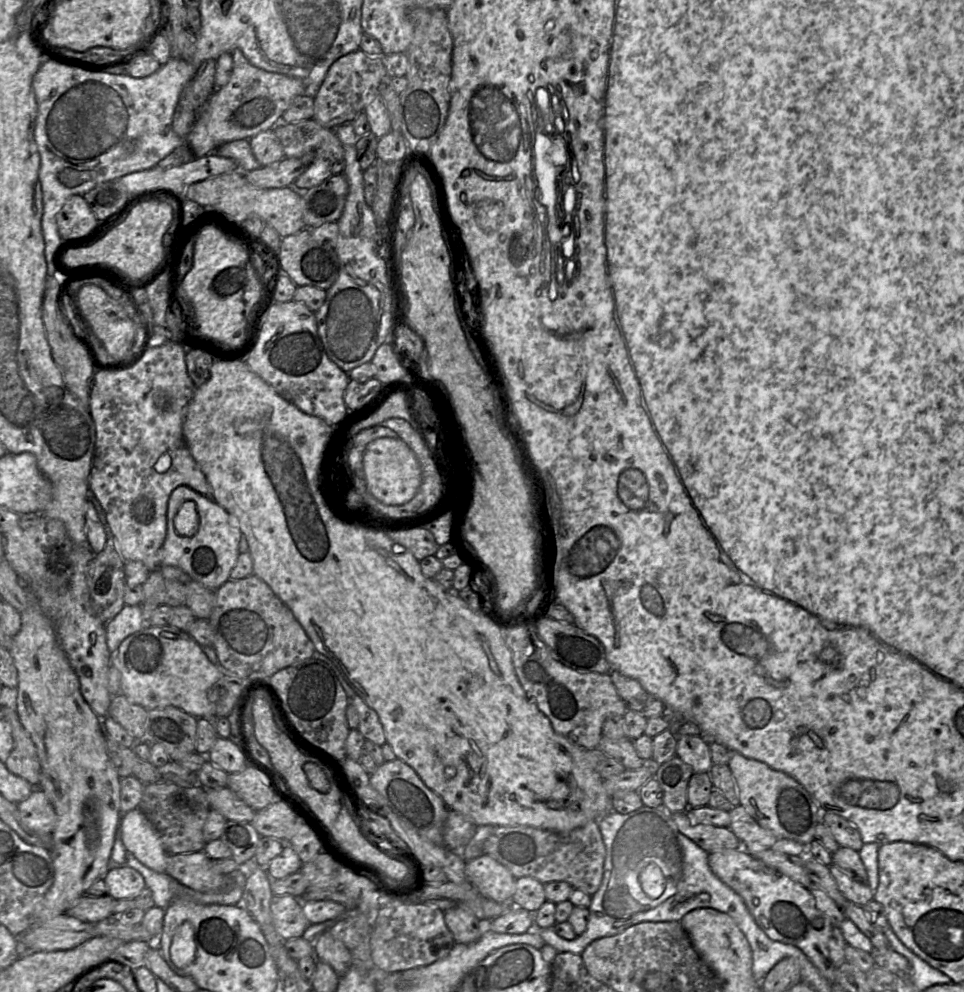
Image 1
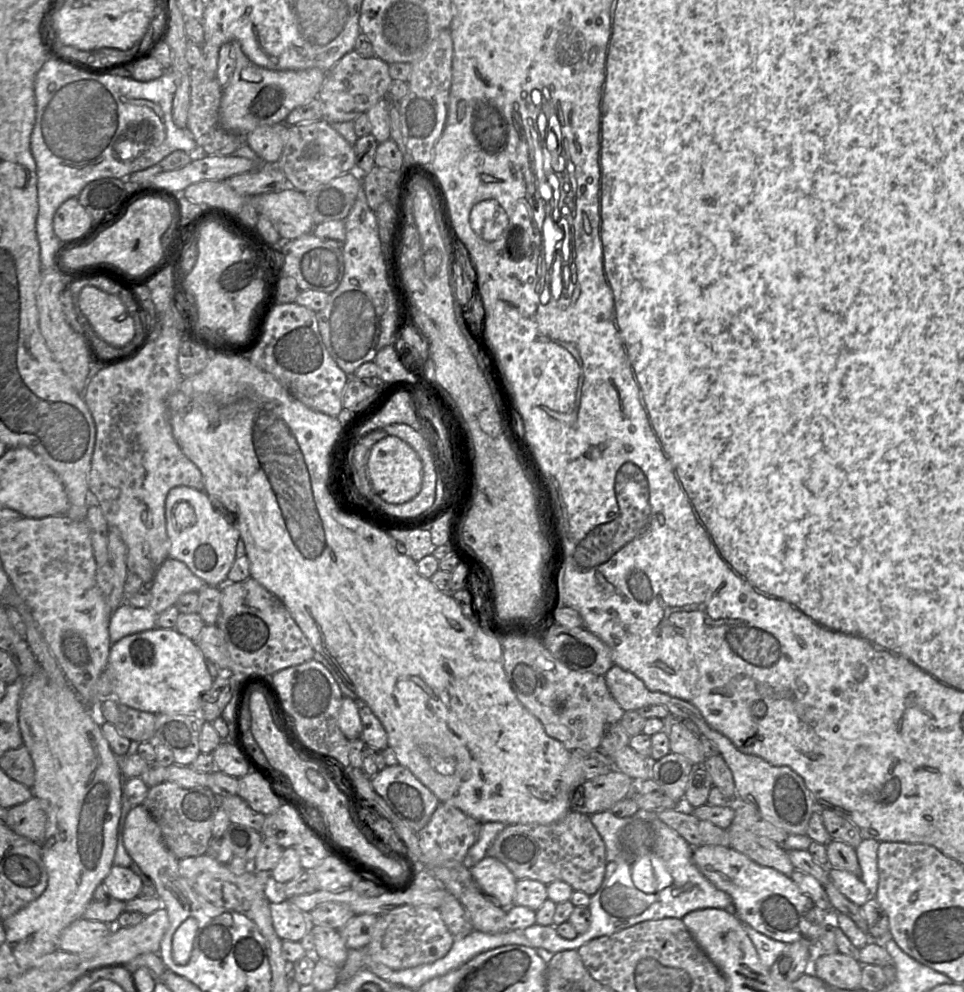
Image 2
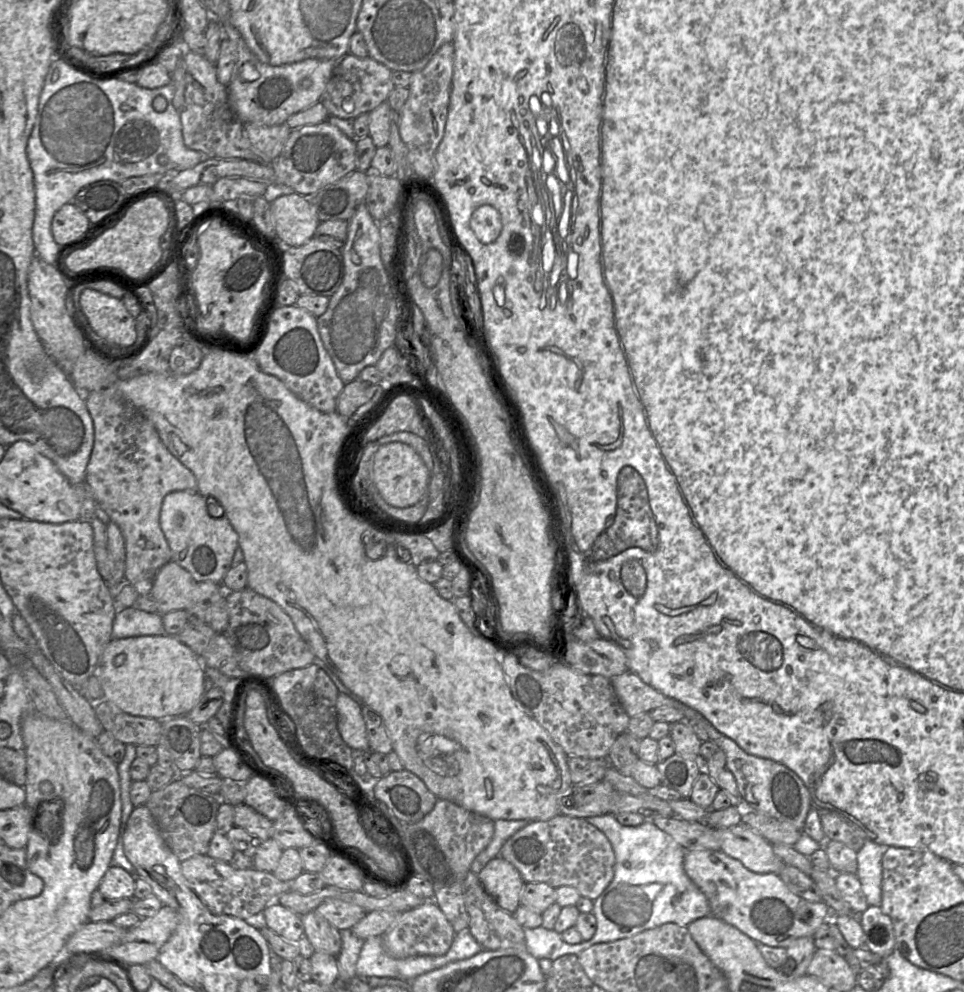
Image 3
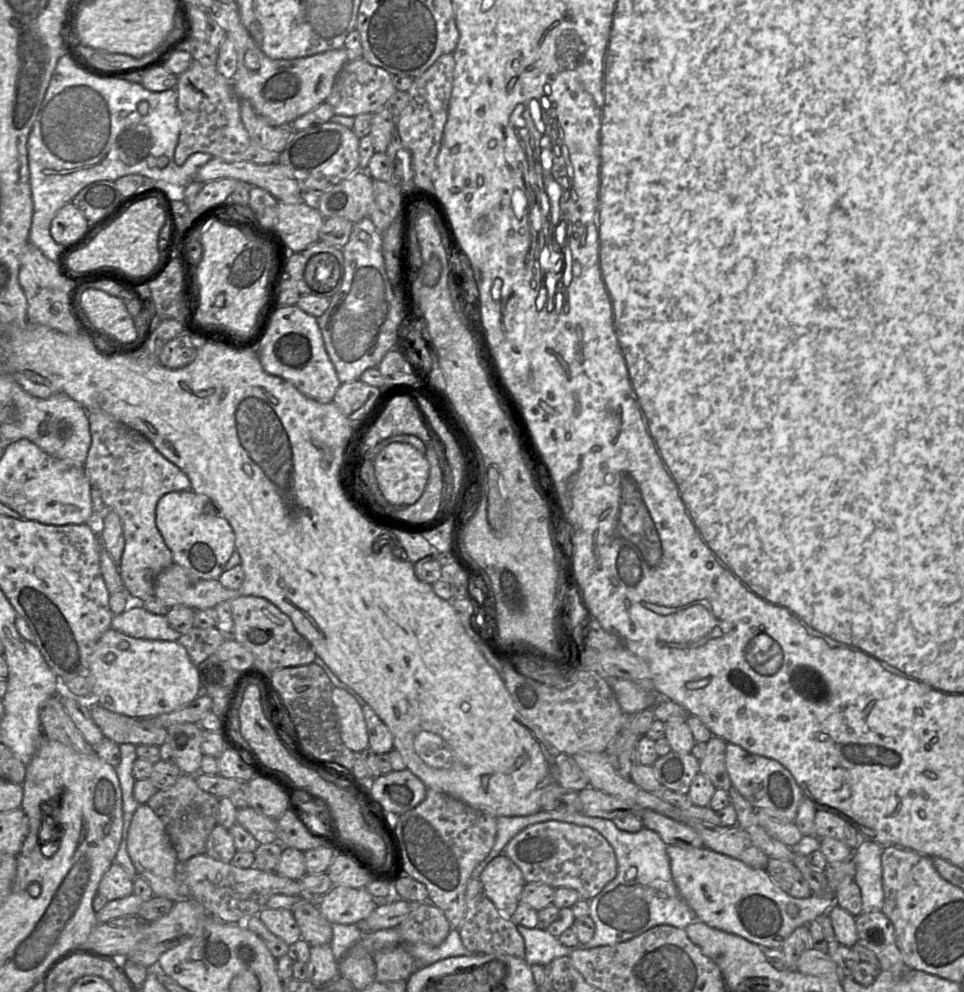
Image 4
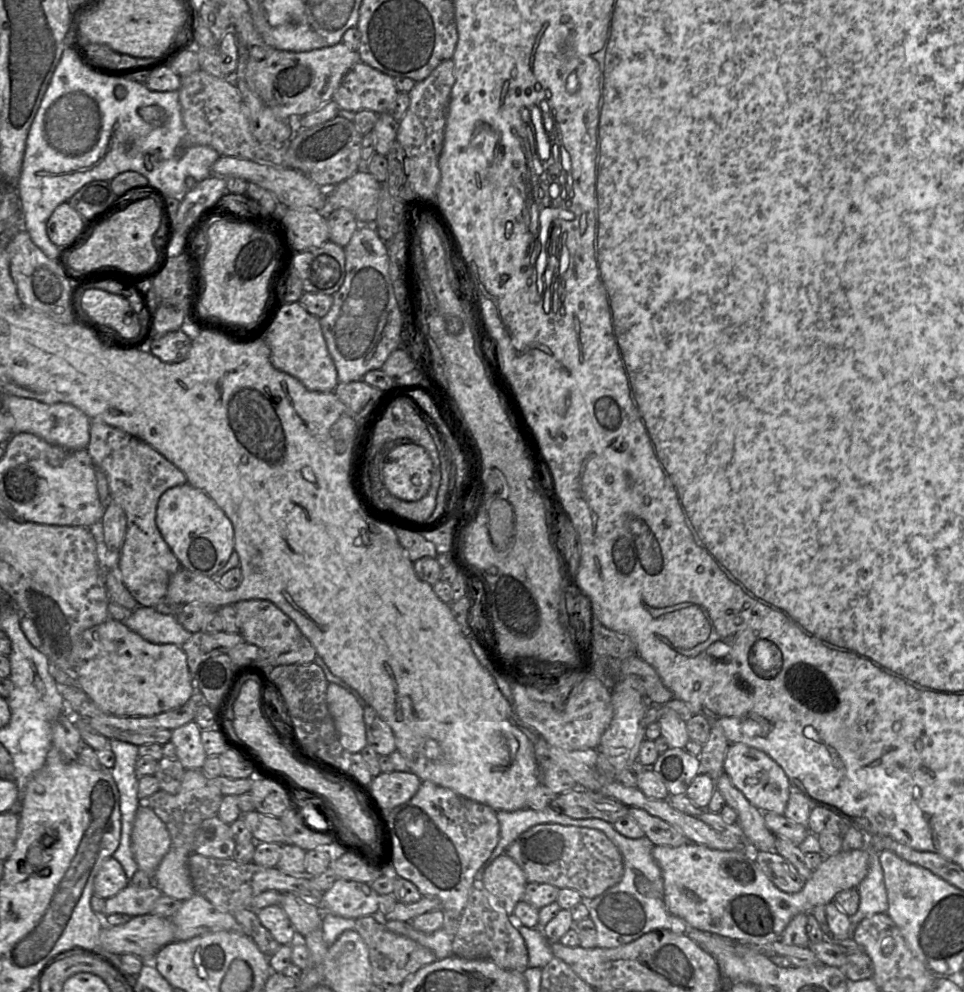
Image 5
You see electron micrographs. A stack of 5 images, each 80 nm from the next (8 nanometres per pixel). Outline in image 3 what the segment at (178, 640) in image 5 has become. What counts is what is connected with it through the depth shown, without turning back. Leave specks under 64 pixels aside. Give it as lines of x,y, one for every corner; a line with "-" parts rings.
133,606
117,609
112,625
112,638
166,634
162,615
149,613

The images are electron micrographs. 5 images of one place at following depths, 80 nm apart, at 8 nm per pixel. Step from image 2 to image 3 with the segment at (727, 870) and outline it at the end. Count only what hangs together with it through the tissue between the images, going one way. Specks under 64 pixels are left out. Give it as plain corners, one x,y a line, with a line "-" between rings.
685,850
684,870
708,899
711,915
729,923
755,942
771,947
789,947
801,937
813,937
816,930
834,920
824,902
810,902
794,894
775,873
755,873
721,850

